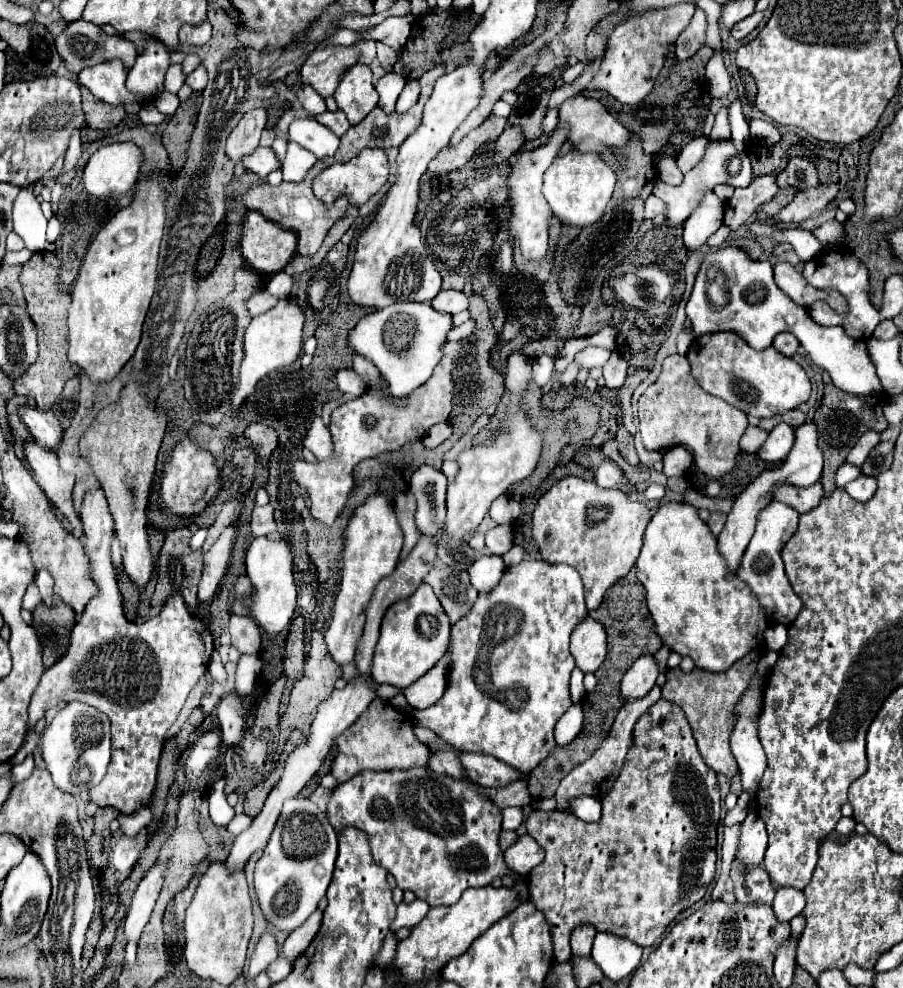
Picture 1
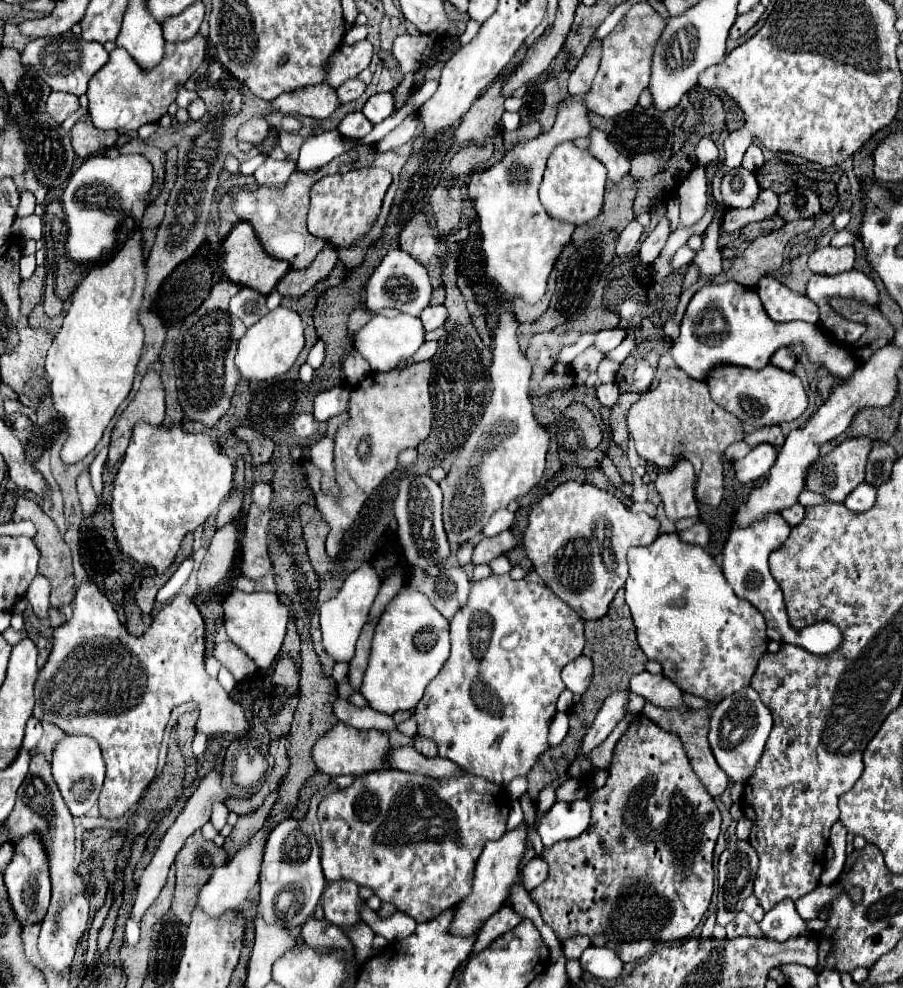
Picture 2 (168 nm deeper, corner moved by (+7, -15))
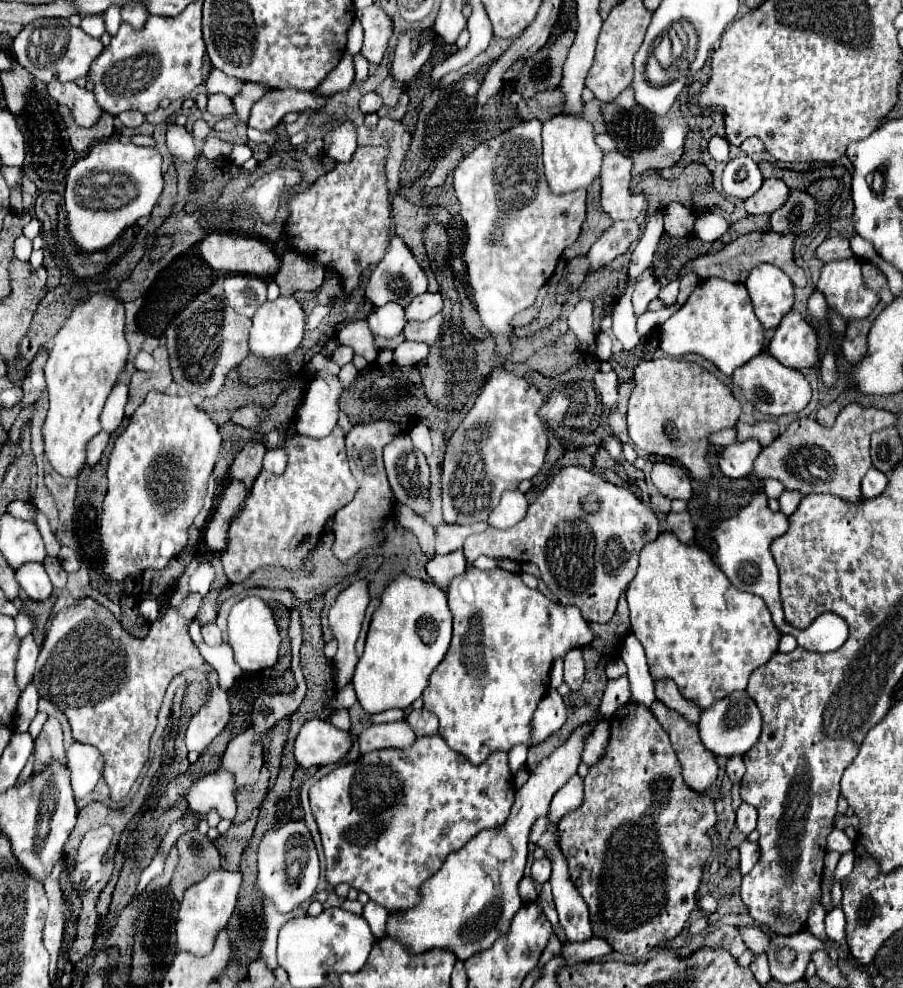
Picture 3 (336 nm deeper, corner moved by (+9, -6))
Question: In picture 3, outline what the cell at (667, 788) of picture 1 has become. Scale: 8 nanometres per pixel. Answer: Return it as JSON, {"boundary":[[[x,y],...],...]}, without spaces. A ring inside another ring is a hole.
{"boundary":[[[629,702],[627,706],[619,708],[611,716],[609,722],[611,722],[611,738],[609,738],[607,754],[595,766],[589,768],[589,774],[583,780],[583,784],[585,784],[583,806],[575,814],[569,814],[569,816],[565,816],[559,822],[559,848],[563,850],[563,854],[567,858],[571,882],[575,884],[575,888],[581,894],[581,898],[589,906],[593,934],[599,936],[599,938],[605,938],[613,946],[613,950],[619,952],[619,954],[631,954],[635,958],[643,958],[655,946],[675,938],[683,930],[683,926],[689,920],[691,912],[695,910],[695,906],[697,906],[697,890],[699,890],[701,880],[703,880],[703,866],[705,866],[705,862],[707,862],[707,858],[711,856],[711,850],[713,850],[709,832],[715,826],[717,814],[715,814],[715,808],[713,808],[713,800],[705,792],[695,792],[683,782],[681,766],[679,766],[679,760],[675,758],[675,750],[673,750],[673,746],[671,746],[671,742],[667,738],[667,732],[659,726],[657,718],[653,716],[653,712],[647,706],[639,706],[635,702]]]}

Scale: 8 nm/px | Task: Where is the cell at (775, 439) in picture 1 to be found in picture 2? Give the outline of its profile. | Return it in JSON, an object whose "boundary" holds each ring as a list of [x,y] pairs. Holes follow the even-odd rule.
{"boundary":[[[757,445],[755,449],[751,449],[743,459],[737,459],[733,463],[735,467],[735,475],[741,483],[749,483],[755,481],[759,477],[765,477],[769,473],[769,469],[775,463],[775,447],[769,445]]]}

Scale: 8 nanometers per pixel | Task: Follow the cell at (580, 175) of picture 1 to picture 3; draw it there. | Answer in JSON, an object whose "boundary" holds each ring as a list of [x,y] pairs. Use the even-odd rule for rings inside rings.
{"boundary":[[[557,114],[543,122],[543,166],[547,184],[553,194],[585,190],[599,176],[603,152],[599,150],[593,138],[593,126],[587,120],[573,120]]]}

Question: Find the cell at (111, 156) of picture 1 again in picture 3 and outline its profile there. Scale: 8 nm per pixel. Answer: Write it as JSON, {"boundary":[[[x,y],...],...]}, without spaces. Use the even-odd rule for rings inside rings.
{"boundary":[[[103,140],[91,146],[87,156],[79,160],[69,170],[65,184],[65,210],[67,210],[67,232],[75,246],[83,252],[95,252],[109,246],[127,226],[135,224],[143,216],[151,216],[153,206],[163,190],[163,174],[161,174],[161,154],[155,148],[135,146],[131,142],[121,140]],[[97,172],[123,174],[127,176],[127,184],[121,186],[121,198],[111,196],[109,192],[97,192],[97,188],[83,186],[83,178],[93,176]]]}

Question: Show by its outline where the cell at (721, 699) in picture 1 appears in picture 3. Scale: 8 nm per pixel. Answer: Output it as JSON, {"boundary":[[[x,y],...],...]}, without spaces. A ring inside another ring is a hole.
{"boundary":[[[655,700],[655,702],[651,704],[651,712],[655,714],[655,718],[659,720],[659,724],[665,728],[665,732],[667,732],[669,738],[671,738],[671,744],[673,744],[673,748],[675,748],[675,752],[677,752],[679,762],[681,762],[683,780],[687,782],[687,786],[693,788],[693,790],[697,790],[697,792],[707,792],[707,790],[715,784],[715,780],[717,780],[717,776],[719,776],[719,764],[717,764],[715,756],[703,746],[703,742],[701,742],[701,738],[699,738],[699,732],[697,732],[697,724],[689,722],[685,716],[681,716],[679,712],[667,708],[667,706],[665,706],[663,702],[659,702],[659,700]]]}

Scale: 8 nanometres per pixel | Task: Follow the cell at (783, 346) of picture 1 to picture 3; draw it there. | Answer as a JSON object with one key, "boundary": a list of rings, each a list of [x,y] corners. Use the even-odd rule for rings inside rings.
{"boundary":[[[791,310],[779,324],[775,336],[769,342],[769,354],[789,368],[809,368],[817,362],[817,334],[803,320],[803,316]]]}

